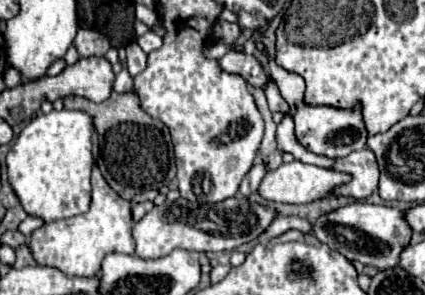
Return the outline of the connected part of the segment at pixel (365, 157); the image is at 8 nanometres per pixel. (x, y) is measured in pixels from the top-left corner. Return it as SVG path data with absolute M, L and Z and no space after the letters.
M369 148L357 150L345 158L337 158L333 170L349 172L353 178L345 186L339 186L333 194L335 196L353 196L355 200L363 200L377 190L379 182L379 168L375 154Z

